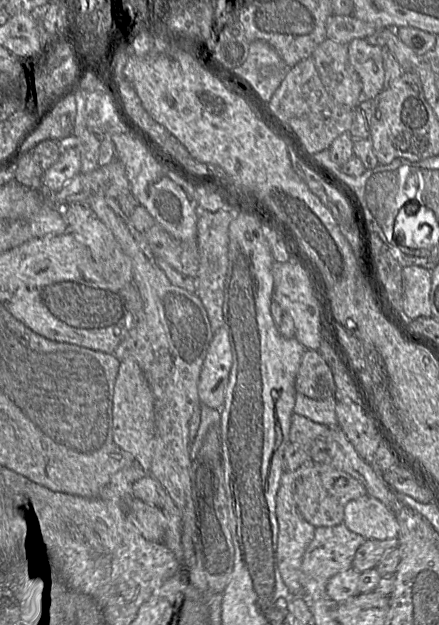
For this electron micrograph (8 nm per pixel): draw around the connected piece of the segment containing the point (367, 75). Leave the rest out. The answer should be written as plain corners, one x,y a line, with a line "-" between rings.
353,39
347,46
349,63
358,74
362,83
362,97
363,99
373,100
384,90
383,48
371,45
365,39

